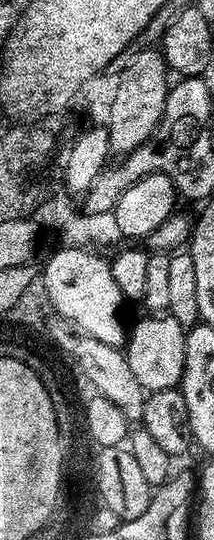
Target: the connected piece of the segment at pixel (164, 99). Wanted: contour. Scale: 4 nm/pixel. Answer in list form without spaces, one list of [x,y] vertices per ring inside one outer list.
[[[153,47],[138,51],[118,76],[118,95],[115,96],[114,107],[111,108],[106,128],[110,139],[109,150],[113,154],[127,155],[134,152],[139,145],[151,140],[159,127],[164,109],[168,106],[170,70],[164,62],[163,52]]]

